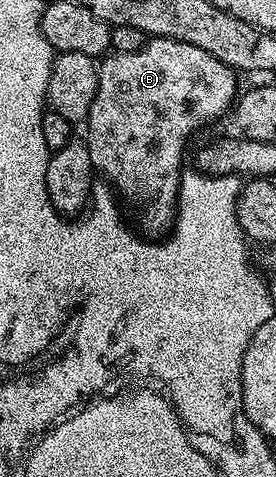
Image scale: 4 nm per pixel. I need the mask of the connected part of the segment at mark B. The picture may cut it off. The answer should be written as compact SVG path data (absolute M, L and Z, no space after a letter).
M149 37L144 47L139 51L131 51L130 53L110 52L108 56L100 62L97 71L95 99L91 103L88 118L83 125L83 128L85 128L83 140L87 151L91 151L91 163L93 164L94 170L96 170L100 176L102 173L102 175L106 177L102 178L104 178L122 198L125 196L126 199L137 208L137 221L141 224L139 229L142 234L157 239L170 232L171 226L177 216L177 199L181 192L181 179L183 176L181 164L185 161L185 144L188 143L189 136L191 136L196 129L201 129L204 125L211 124L212 121L223 116L228 109L230 112L230 110L234 108L235 102L239 96L237 77L238 74L235 70L224 65L219 59L215 59L215 55L207 55L207 51L203 51L199 47L191 47L191 43L183 43L182 41L167 39L166 37Z

